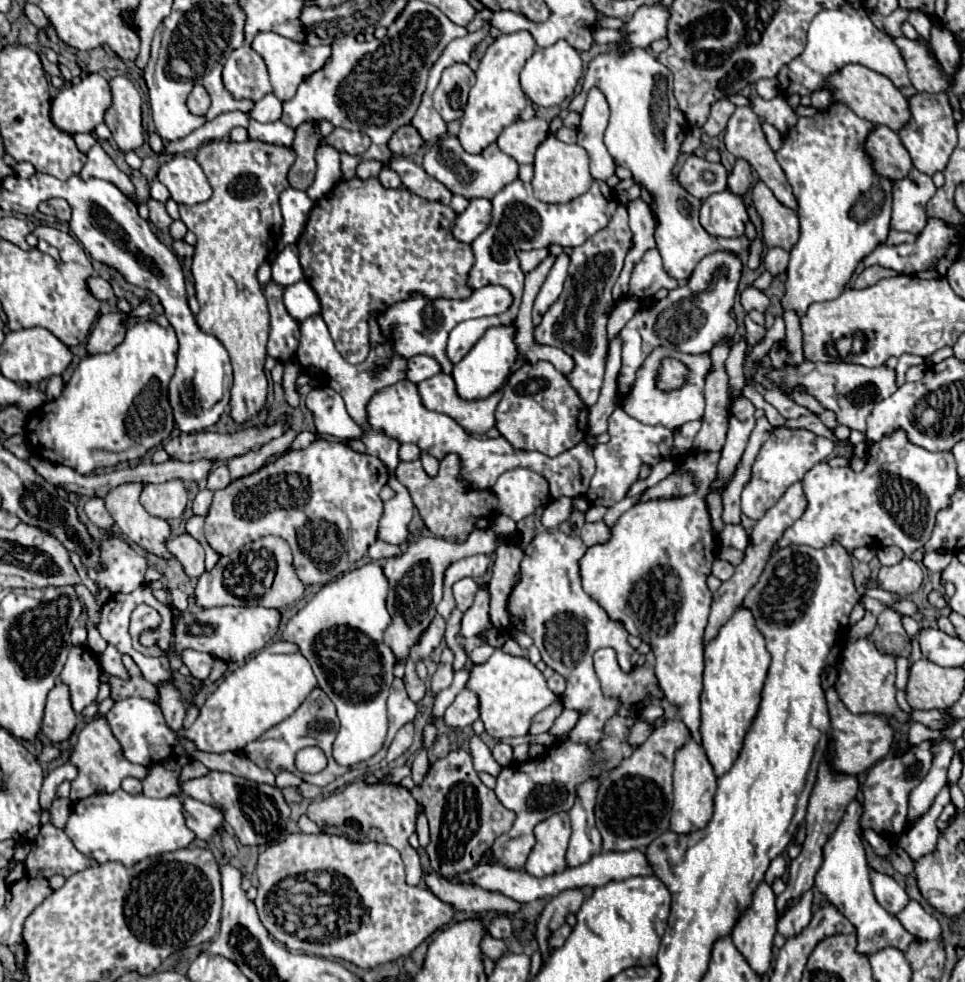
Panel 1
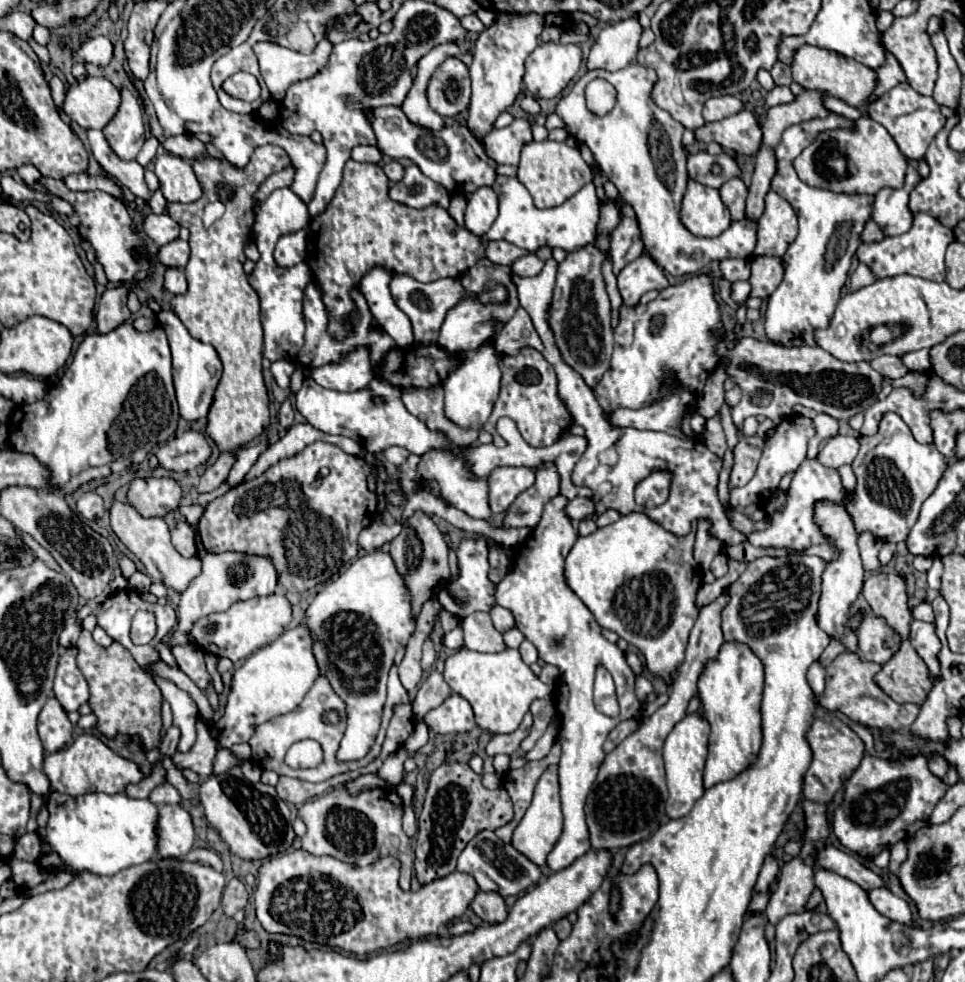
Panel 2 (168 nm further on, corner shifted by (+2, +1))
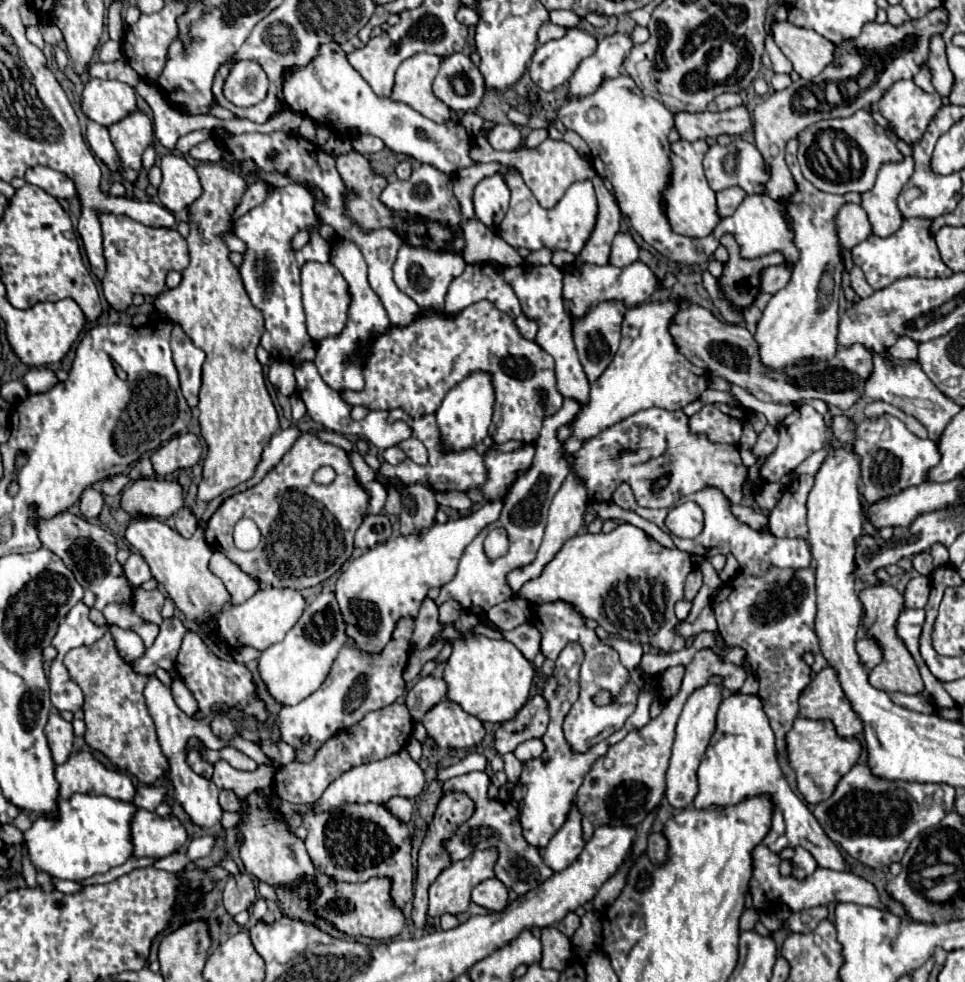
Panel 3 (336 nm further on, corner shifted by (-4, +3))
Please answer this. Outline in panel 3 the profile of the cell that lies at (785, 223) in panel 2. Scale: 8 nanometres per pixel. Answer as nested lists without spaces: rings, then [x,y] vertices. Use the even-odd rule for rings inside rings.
[[[731,234],[722,235],[720,243],[728,249],[730,259],[724,263],[722,277],[718,279],[720,293],[736,309],[748,309],[760,293],[760,275],[770,265],[786,263],[780,253],[758,259],[740,257],[740,248]]]

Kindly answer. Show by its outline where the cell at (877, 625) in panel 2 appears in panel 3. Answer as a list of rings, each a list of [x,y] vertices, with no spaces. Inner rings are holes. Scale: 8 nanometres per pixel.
[[[864,637],[856,643],[856,653],[860,657],[860,663],[870,671],[880,663],[880,647],[876,645],[876,641],[872,641],[870,637]]]

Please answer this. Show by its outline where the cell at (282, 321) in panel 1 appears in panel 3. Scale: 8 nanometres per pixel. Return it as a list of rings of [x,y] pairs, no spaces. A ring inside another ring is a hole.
[[[286,185],[272,189],[260,207],[250,209],[234,221],[232,233],[246,243],[244,261],[238,267],[244,289],[252,305],[264,317],[264,333],[260,345],[276,359],[290,361],[310,339],[306,333],[306,319],[300,297],[300,265],[292,249],[292,239],[300,231],[318,229],[320,219],[314,213],[314,197],[302,185]]]

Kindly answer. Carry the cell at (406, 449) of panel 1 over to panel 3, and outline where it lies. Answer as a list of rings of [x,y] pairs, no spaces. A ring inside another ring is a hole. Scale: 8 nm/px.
[[[388,447],[388,449],[384,451],[382,457],[384,457],[386,463],[390,463],[390,465],[398,465],[400,461],[406,459],[406,453],[404,453],[402,449],[398,449],[398,447]]]

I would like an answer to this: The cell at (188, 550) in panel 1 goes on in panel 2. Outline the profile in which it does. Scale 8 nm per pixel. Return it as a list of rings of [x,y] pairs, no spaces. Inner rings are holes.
[[[180,521],[176,525],[176,529],[172,531],[172,545],[184,557],[194,557],[196,555],[196,533],[186,521]]]

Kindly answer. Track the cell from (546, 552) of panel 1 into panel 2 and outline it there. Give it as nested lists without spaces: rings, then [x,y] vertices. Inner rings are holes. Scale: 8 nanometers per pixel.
[[[554,497],[542,513],[542,521],[534,529],[534,533],[522,545],[514,569],[508,577],[496,587],[496,603],[512,611],[516,619],[516,627],[524,633],[528,641],[534,643],[542,661],[556,665],[560,669],[560,679],[556,685],[556,709],[560,713],[560,745],[562,759],[558,763],[560,775],[560,797],[562,797],[562,813],[564,813],[564,833],[548,855],[548,869],[562,871],[570,867],[578,857],[586,855],[590,845],[590,833],[584,817],[586,795],[598,775],[598,769],[606,757],[602,745],[608,733],[626,719],[636,719],[642,723],[642,703],[634,695],[634,673],[626,663],[624,651],[616,643],[610,643],[602,635],[602,627],[596,623],[590,609],[578,599],[578,595],[568,587],[564,577],[564,561],[570,549],[574,547],[578,533],[574,531],[568,515],[564,513],[566,497]],[[602,663],[614,677],[616,695],[620,703],[618,717],[602,715],[592,701],[592,681],[596,665]]]

